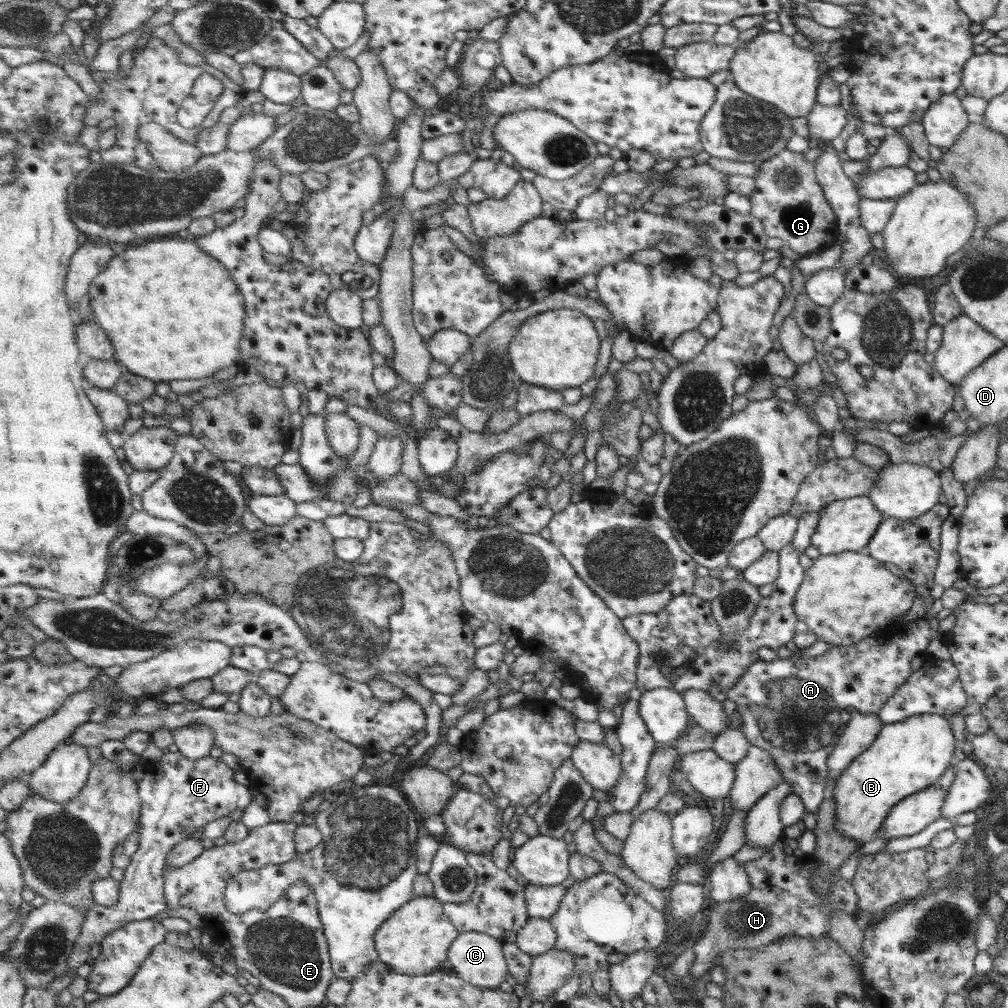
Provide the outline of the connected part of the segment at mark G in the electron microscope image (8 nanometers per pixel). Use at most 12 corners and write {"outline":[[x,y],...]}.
{"outline":[[814,162],[757,166],[750,215],[802,257],[837,242]]}

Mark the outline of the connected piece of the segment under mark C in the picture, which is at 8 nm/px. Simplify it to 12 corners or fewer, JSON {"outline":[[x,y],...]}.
{"outline":[[461,933],[448,955],[465,982],[498,988],[510,973],[504,945]]}

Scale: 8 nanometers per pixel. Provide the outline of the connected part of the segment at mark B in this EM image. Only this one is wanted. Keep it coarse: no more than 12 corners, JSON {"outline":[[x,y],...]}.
{"outline":[[950,721],[882,724],[837,776],[834,829],[856,842],[954,762]]}

